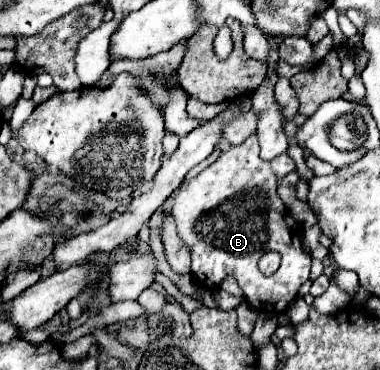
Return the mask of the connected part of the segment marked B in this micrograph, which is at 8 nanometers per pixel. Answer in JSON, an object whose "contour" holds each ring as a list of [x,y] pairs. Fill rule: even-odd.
{"contour":[[[250,135],[242,145],[220,153],[220,157],[194,179],[182,183],[174,193],[172,207],[160,207],[150,217],[148,227],[162,235],[162,223],[166,215],[170,215],[176,223],[178,237],[190,251],[192,275],[202,287],[214,291],[232,275],[256,311],[284,313],[310,275],[310,255],[302,247],[302,225],[292,219],[288,207],[276,193],[278,179],[294,169],[296,165],[288,155],[272,161],[260,159],[258,139]],[[266,251],[278,251],[282,255],[280,269],[270,277],[258,271],[258,259]]]}

